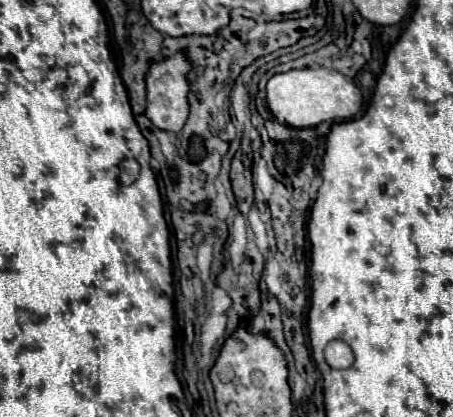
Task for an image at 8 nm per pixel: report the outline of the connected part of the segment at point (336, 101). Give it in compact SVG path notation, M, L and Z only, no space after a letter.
M302 68L276 74L268 80L268 108L280 124L294 128L314 128L326 120L348 120L362 108L362 92L336 70Z

